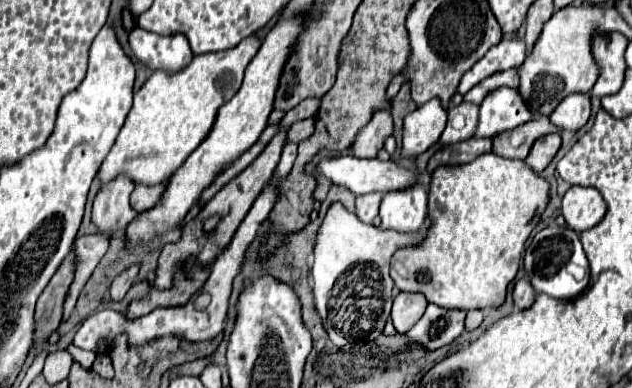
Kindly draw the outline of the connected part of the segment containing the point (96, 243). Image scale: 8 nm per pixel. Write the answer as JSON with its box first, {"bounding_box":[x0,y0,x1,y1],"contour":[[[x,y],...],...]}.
{"bounding_box":[61,234,109,322],"contour":[[[85,234],[85,236],[77,236],[73,244],[75,244],[75,248],[73,248],[75,274],[73,274],[73,282],[71,282],[65,302],[63,302],[63,320],[61,322],[67,322],[67,318],[71,316],[85,282],[89,280],[91,272],[95,270],[95,266],[103,258],[103,254],[107,252],[109,238],[103,234]]]}

